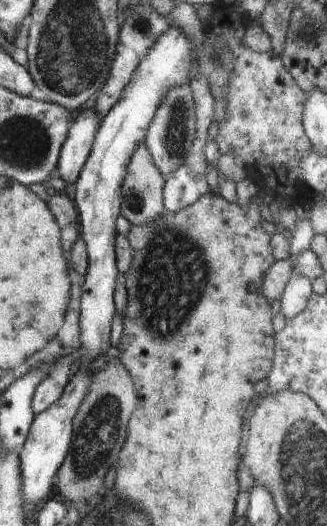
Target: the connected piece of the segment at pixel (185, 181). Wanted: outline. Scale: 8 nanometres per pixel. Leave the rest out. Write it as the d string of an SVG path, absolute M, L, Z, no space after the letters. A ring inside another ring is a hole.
M181 165L177 172L173 172L164 180L163 204L165 212L179 212L191 206L204 193L209 193L211 188L205 177L197 178L191 170Z

